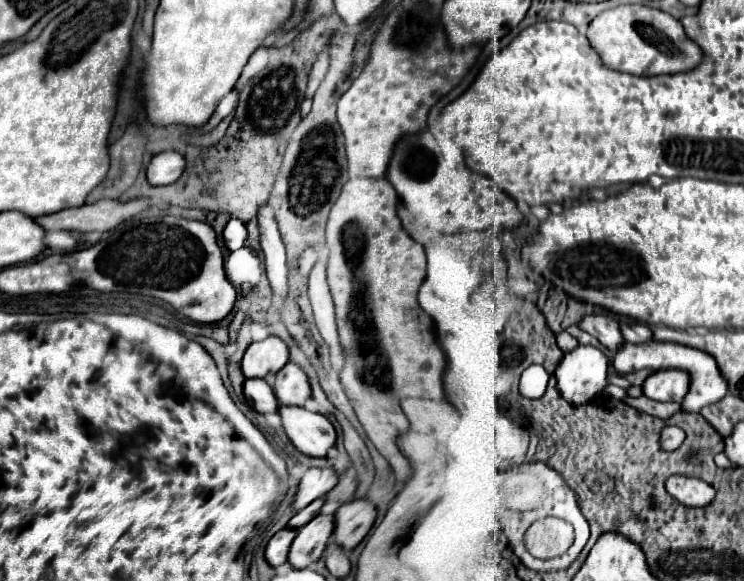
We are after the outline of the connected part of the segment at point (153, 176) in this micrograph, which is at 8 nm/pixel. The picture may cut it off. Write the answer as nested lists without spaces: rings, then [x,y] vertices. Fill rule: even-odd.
[[[164,151],[152,157],[146,179],[150,185],[170,185],[184,171],[184,157],[176,151]]]

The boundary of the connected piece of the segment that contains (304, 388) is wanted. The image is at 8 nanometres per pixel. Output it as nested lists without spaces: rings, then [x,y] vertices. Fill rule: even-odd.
[[[286,363],[274,375],[272,389],[274,389],[274,395],[276,395],[278,403],[288,405],[288,407],[292,407],[292,405],[302,407],[304,401],[310,397],[308,379],[306,379],[304,371],[294,363]]]

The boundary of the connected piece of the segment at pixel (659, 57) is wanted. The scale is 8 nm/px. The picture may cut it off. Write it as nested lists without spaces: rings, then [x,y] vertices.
[[[642,3],[618,5],[614,9],[602,11],[590,21],[586,37],[606,67],[632,75],[662,75],[688,71],[702,59],[700,49],[686,37],[676,17]]]

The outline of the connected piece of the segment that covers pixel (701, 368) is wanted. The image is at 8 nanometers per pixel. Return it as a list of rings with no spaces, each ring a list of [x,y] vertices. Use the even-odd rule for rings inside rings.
[[[652,341],[648,345],[632,345],[626,343],[614,357],[612,367],[616,369],[618,375],[628,375],[628,373],[636,373],[644,367],[652,367],[652,369],[684,369],[688,373],[692,373],[692,389],[688,391],[688,397],[682,403],[682,409],[686,413],[700,413],[702,407],[718,403],[726,393],[728,393],[728,381],[724,379],[724,375],[720,373],[716,359],[700,349],[692,349],[686,345],[678,345],[678,343],[658,343]]]

